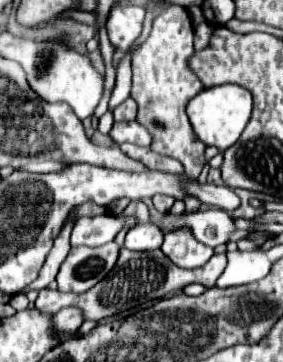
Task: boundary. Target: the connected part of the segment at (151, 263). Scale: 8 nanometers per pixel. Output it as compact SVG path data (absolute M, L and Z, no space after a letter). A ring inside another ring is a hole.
M122 248L120 258L114 266L114 270L102 280L98 282L90 292L84 294L62 294L58 290L40 290L38 298L36 298L36 310L44 312L44 314L56 314L58 310L62 310L64 306L78 306L84 314L84 320L92 320L92 322L102 322L108 320L112 316L116 318L126 318L138 310L142 310L142 306L150 306L166 296L172 294L180 294L188 284L200 282L206 288L212 288L218 280L218 276L224 272L226 268L226 254L214 254L206 266L202 268L194 268L194 270L184 270L178 268L176 264L172 264L162 250L152 250L152 252L134 252L128 248Z

